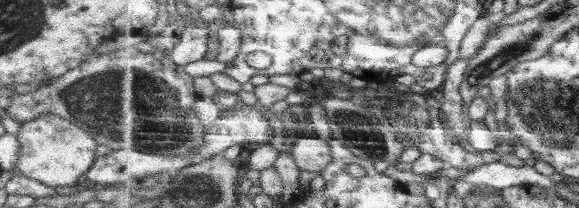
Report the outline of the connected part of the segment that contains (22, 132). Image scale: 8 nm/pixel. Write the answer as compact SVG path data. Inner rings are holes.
M43 113L22 123L16 139L20 146L17 171L55 189L77 183L101 151L97 141L87 131L53 113Z

